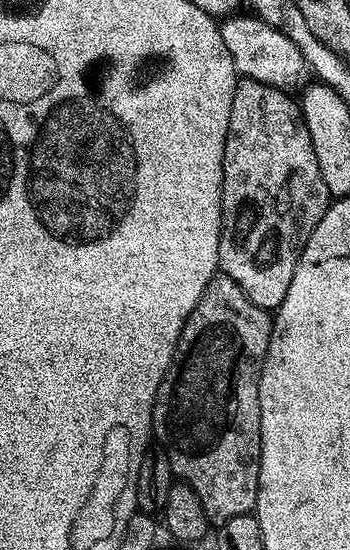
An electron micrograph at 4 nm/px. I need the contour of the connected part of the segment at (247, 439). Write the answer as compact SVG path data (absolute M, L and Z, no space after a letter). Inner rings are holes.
M215 274L184 322L170 369L164 374L154 399L152 432L156 440L167 444L162 446L170 451L173 475L196 490L196 498L200 498L200 506L204 506L207 521L214 523L215 520L218 526L228 522L228 518L251 515L258 502L262 453L258 380L262 377L271 323L271 313L253 304L232 277Z

